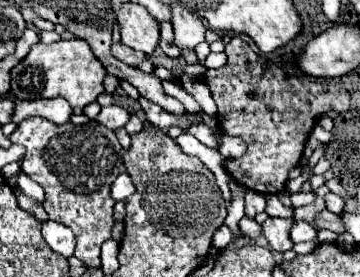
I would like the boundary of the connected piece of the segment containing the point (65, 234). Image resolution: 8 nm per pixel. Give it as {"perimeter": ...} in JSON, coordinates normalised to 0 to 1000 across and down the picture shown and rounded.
{"perimeter":[[[128,794],[111,801],[111,830],[117,830],[117,859],[150,910],[172,917],[178,931],[194,931],[206,917],[206,845],[189,816]]]}

